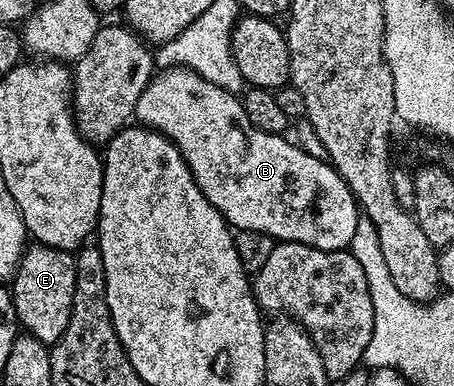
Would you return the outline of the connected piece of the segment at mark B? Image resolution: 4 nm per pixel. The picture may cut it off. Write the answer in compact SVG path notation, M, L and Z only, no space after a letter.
M175 65L154 73L153 78L147 84L147 88L143 88L143 96L139 96L135 118L138 123L158 130L177 145L183 160L191 168L191 172L195 176L203 196L207 196L209 203L225 217L225 221L229 223L230 227L237 230L263 232L277 242L298 242L299 244L307 244L315 248L323 248L324 250L344 250L348 247L351 236L355 236L355 228L357 227L359 217L359 202L358 199L353 197L353 193L349 191L349 185L341 179L339 171L326 161L324 157L321 157L322 159L316 158L315 155L308 154L303 147L296 146L293 142L288 142L288 137L285 134L272 134L271 132L263 132L259 128L255 128L251 124L249 117L245 115L245 103L238 95L219 88L219 84L211 84L206 78L196 74L194 70L189 70L185 66Z

